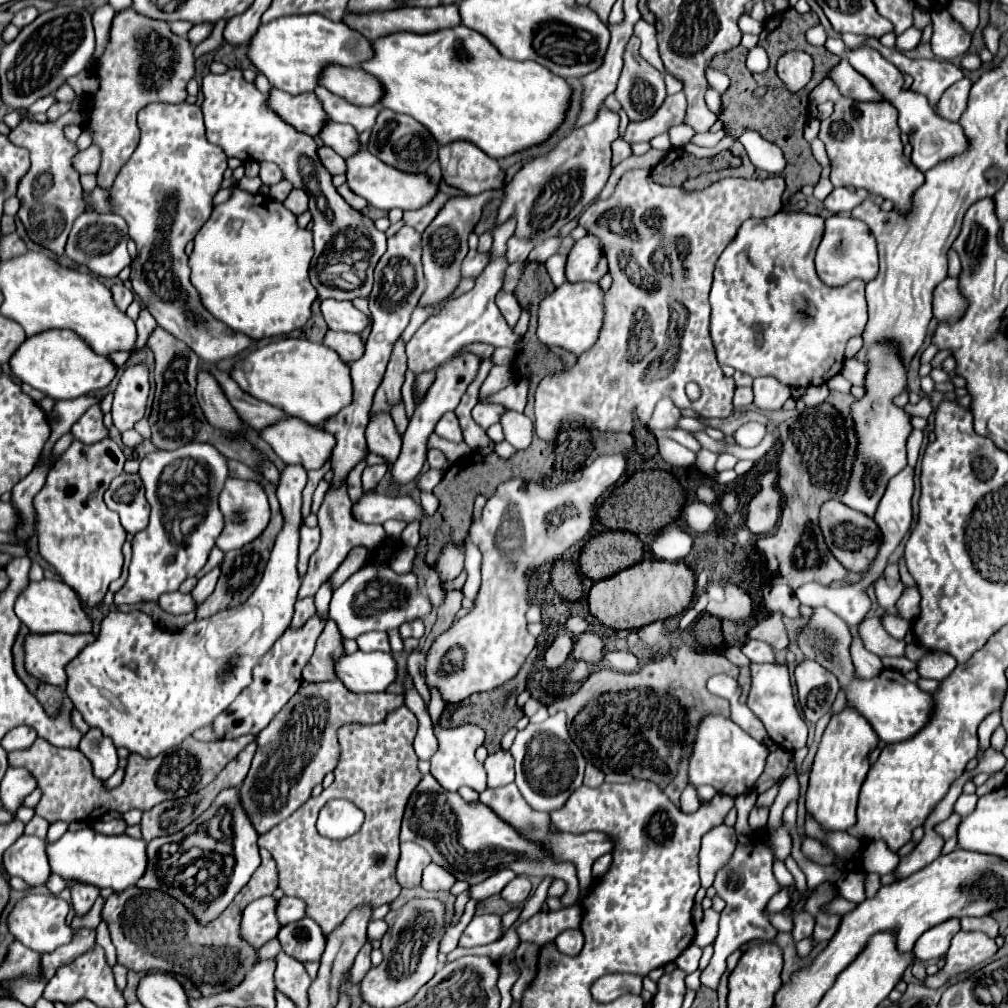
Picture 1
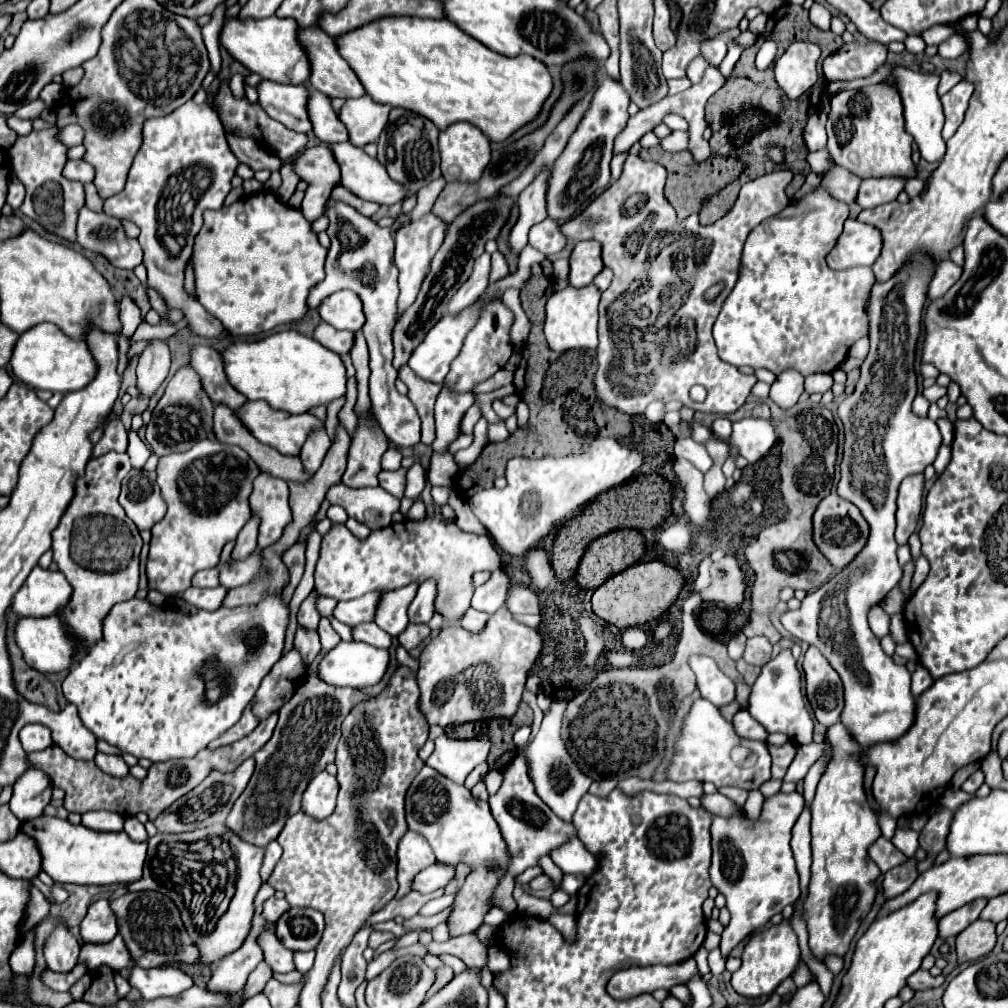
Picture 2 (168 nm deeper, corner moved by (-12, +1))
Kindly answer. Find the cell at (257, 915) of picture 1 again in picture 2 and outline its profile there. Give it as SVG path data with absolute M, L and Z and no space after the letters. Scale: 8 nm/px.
M263 884L259 890L259 896L255 898L255 920L253 920L253 928L251 928L251 936L247 936L243 948L235 950L231 956L223 958L217 968L215 974L211 974L211 980L207 982L207 990L209 992L221 992L227 996L233 996L235 992L239 992L245 986L245 980L249 976L249 972L263 960L263 952L259 952L259 946L255 944L255 936L259 936L259 932L263 928L275 928L273 924L269 924L267 920L263 920L263 916L259 916L259 904L267 898L271 898L275 894L271 884Z

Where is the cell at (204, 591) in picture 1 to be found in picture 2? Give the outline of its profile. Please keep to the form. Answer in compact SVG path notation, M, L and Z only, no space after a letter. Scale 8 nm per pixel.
M251 516L249 522L243 526L243 530L237 536L237 544L233 550L233 558L249 556L253 550L257 550L257 530L259 530L259 516Z

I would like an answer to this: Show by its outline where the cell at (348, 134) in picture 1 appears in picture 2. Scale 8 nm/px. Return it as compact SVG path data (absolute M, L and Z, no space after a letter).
M301 84L301 86L307 88L307 92L309 92L307 114L313 124L313 134L325 144L345 142L347 130L343 128L343 122L337 118L335 110L331 108L331 100L307 84Z

